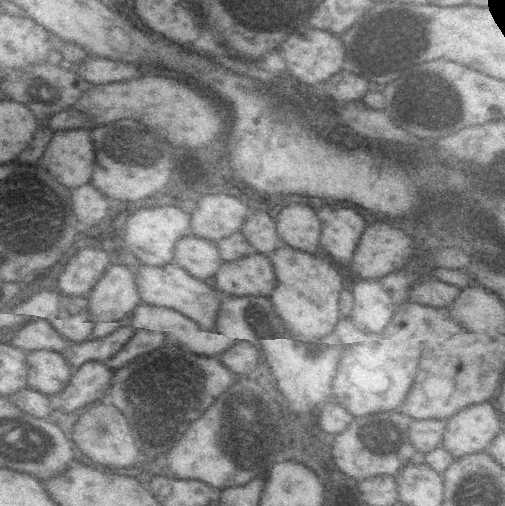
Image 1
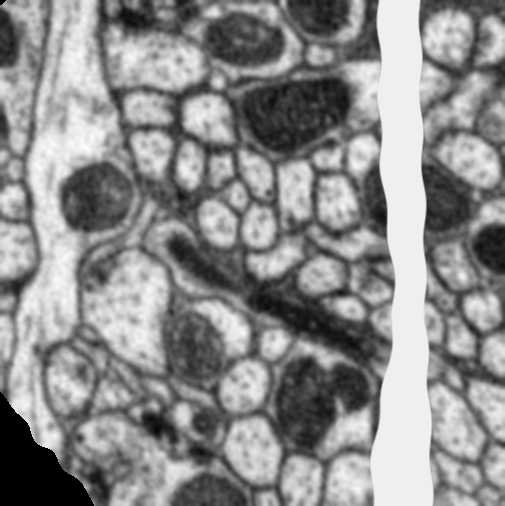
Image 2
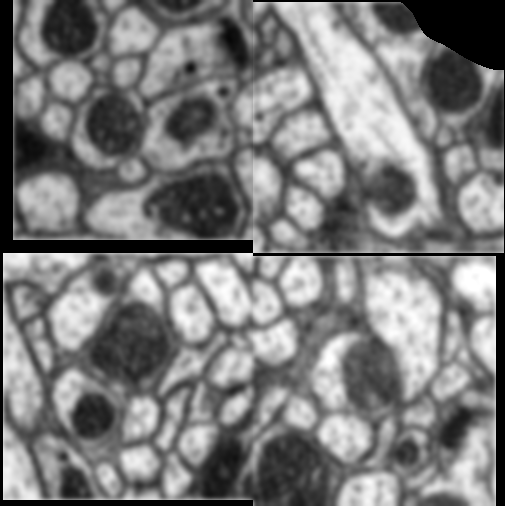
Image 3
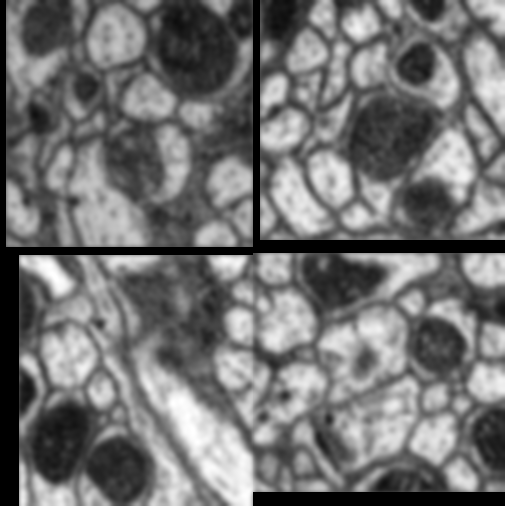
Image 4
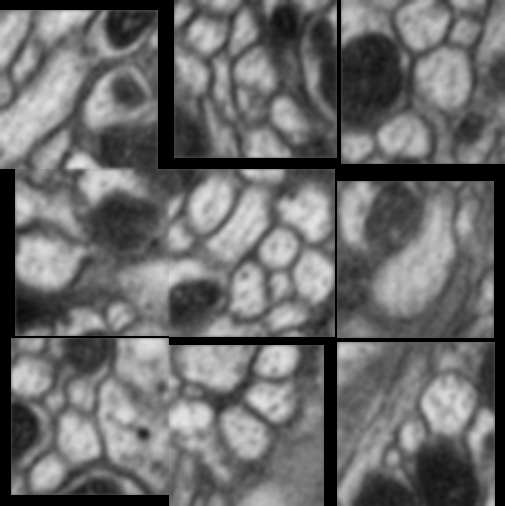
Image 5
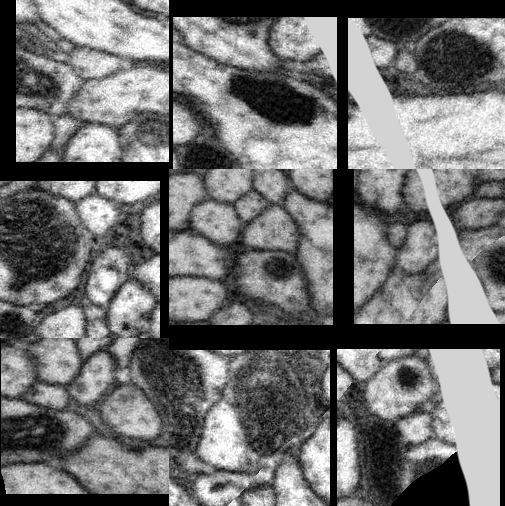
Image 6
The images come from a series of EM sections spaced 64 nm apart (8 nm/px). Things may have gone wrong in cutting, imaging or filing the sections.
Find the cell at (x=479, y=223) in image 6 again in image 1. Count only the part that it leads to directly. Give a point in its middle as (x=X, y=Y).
(x=438, y=294)

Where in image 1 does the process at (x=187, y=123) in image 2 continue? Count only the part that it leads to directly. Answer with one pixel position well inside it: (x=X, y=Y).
(x=307, y=293)

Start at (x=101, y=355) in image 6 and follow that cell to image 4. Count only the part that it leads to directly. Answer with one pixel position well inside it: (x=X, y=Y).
(x=367, y=68)

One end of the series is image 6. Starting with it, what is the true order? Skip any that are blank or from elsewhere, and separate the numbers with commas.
6, 1, 5, 4, 3, 2

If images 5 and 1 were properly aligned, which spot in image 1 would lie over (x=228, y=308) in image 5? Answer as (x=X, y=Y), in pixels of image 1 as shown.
(x=269, y=295)

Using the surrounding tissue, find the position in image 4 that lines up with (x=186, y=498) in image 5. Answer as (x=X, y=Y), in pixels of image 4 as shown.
(x=297, y=459)

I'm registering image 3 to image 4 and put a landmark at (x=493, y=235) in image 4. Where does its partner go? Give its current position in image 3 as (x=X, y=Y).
(x=51, y=231)

